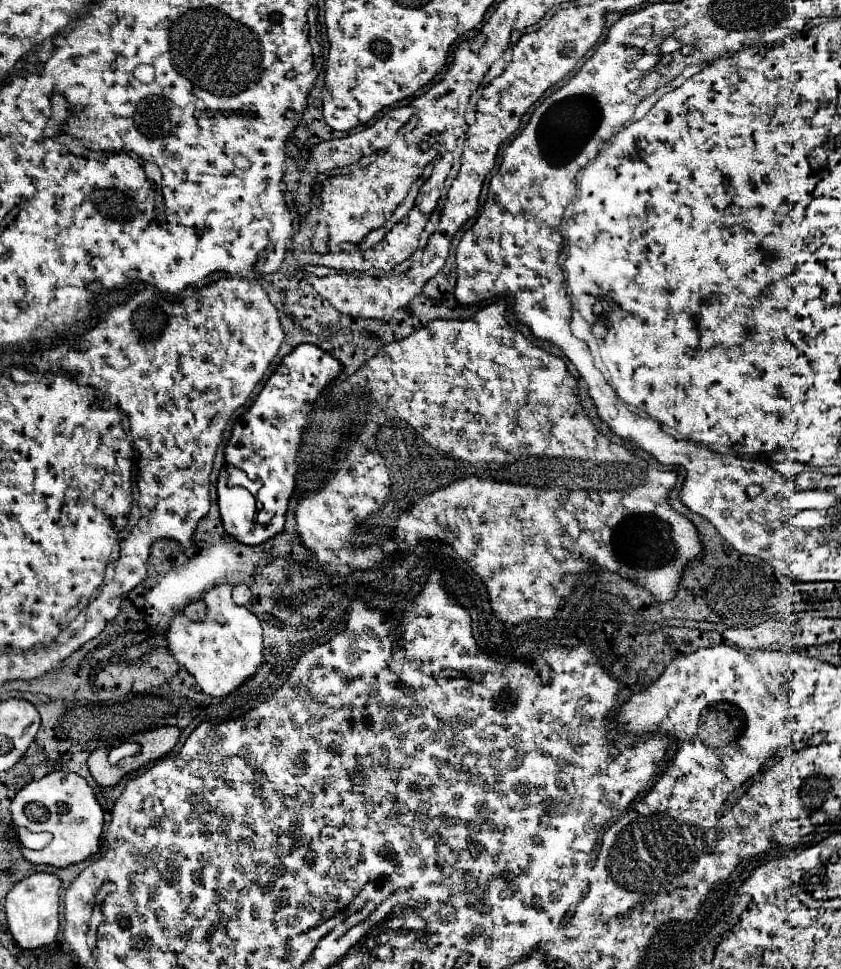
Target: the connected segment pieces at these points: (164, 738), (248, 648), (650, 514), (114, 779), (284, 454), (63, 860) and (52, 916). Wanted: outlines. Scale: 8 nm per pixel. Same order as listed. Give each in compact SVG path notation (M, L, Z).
M165 726L157 730L149 730L137 736L137 742L143 746L143 754L137 756L137 768L165 756L177 744L181 730L175 726Z
M217 584L203 594L209 622L191 622L179 612L173 616L165 634L169 654L195 676L201 690L209 696L225 696L233 692L251 678L263 662L261 622L245 606L233 604L231 588L231 584Z
M505 302L485 306L469 320L433 320L427 326L415 330L411 336L387 344L383 352L379 350L373 358L369 358L351 378L335 386L333 394L343 396L345 390L357 390L359 384L369 390L369 406L365 412L367 420L361 422L361 434L359 430L355 432L355 438L347 448L349 456L343 454L339 458L333 476L325 480L323 488L319 488L313 494L305 494L295 510L299 536L303 544L315 554L317 562L325 568L327 574L347 576L353 570L365 570L365 554L393 556L393 552L403 550L407 542L439 538L441 542L453 546L455 552L463 560L467 560L469 566L485 580L491 598L491 608L505 622L505 626L515 626L525 620L553 618L557 608L569 596L569 590L573 590L571 576L579 572L593 572L599 568L619 572L621 576L647 586L653 592L653 596L661 602L671 600L675 596L681 572L687 566L687 562L701 556L701 544L695 526L667 504L667 494L675 486L677 474L671 470L653 470L651 466L643 464L637 456L633 456L627 448L611 442L601 432L597 432L597 428L591 424L577 400L577 382L567 372L565 362L545 352L543 348L537 348L523 334L515 332L505 320Z
M99 746L99 748L95 748L91 752L91 756L87 760L89 772L97 780L99 786L115 786L127 772L133 772L129 768L123 770L123 766L111 766L107 762L107 754L109 754L109 748L107 746Z
M299 344L291 354L287 354L279 368L275 370L275 374L267 380L265 388L261 390L261 394L257 396L257 400L253 402L253 406L235 422L233 426L233 432L231 432L231 438L229 438L229 444L225 448L225 462L247 472L247 476L251 480L261 480L265 482L265 486L261 488L261 498L263 498L263 508L257 512L255 520L247 520L243 522L241 528L233 528L233 522L223 522L223 526L227 528L227 532L231 536L235 536L239 542L243 544L261 544L269 538L273 538L275 534L279 534L283 530L283 524L285 524L285 512L287 512L287 504L295 492L295 484L297 484L297 472L299 472L299 464L297 464L297 458L299 458L299 452L301 452L301 440L303 440L303 430L309 426L309 418L311 414L315 412L315 402L317 398L321 396L321 392L325 390L325 386L335 380L339 374L343 372L343 364L333 358L329 352L321 350L319 346L313 346L313 344Z
M57 770L31 784L25 784L13 798L11 818L15 826L25 826L31 832L47 830L53 834L51 844L43 850L21 848L25 860L33 864L51 864L63 868L77 864L99 850L99 838L103 832L103 810L95 798L93 788L79 774Z
M31 874L31 876L19 880L7 892L7 896L5 896L7 924L9 924L9 932L13 934L15 942L21 948L39 948L39 946L55 942L57 932L59 932L59 888L61 888L61 880L55 874Z

